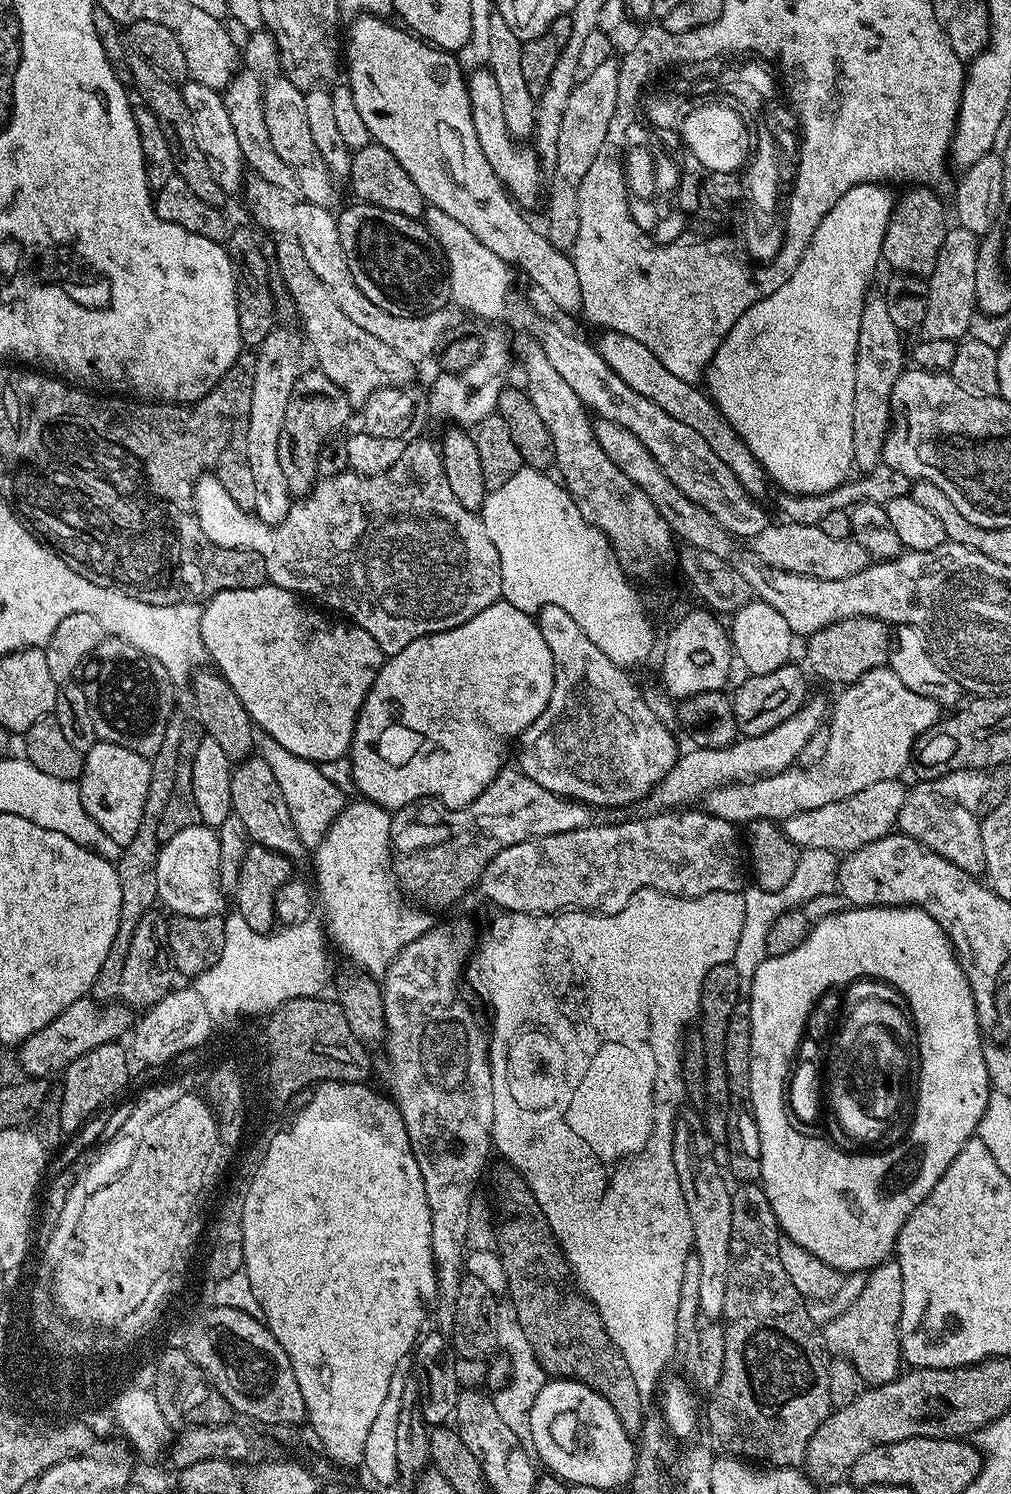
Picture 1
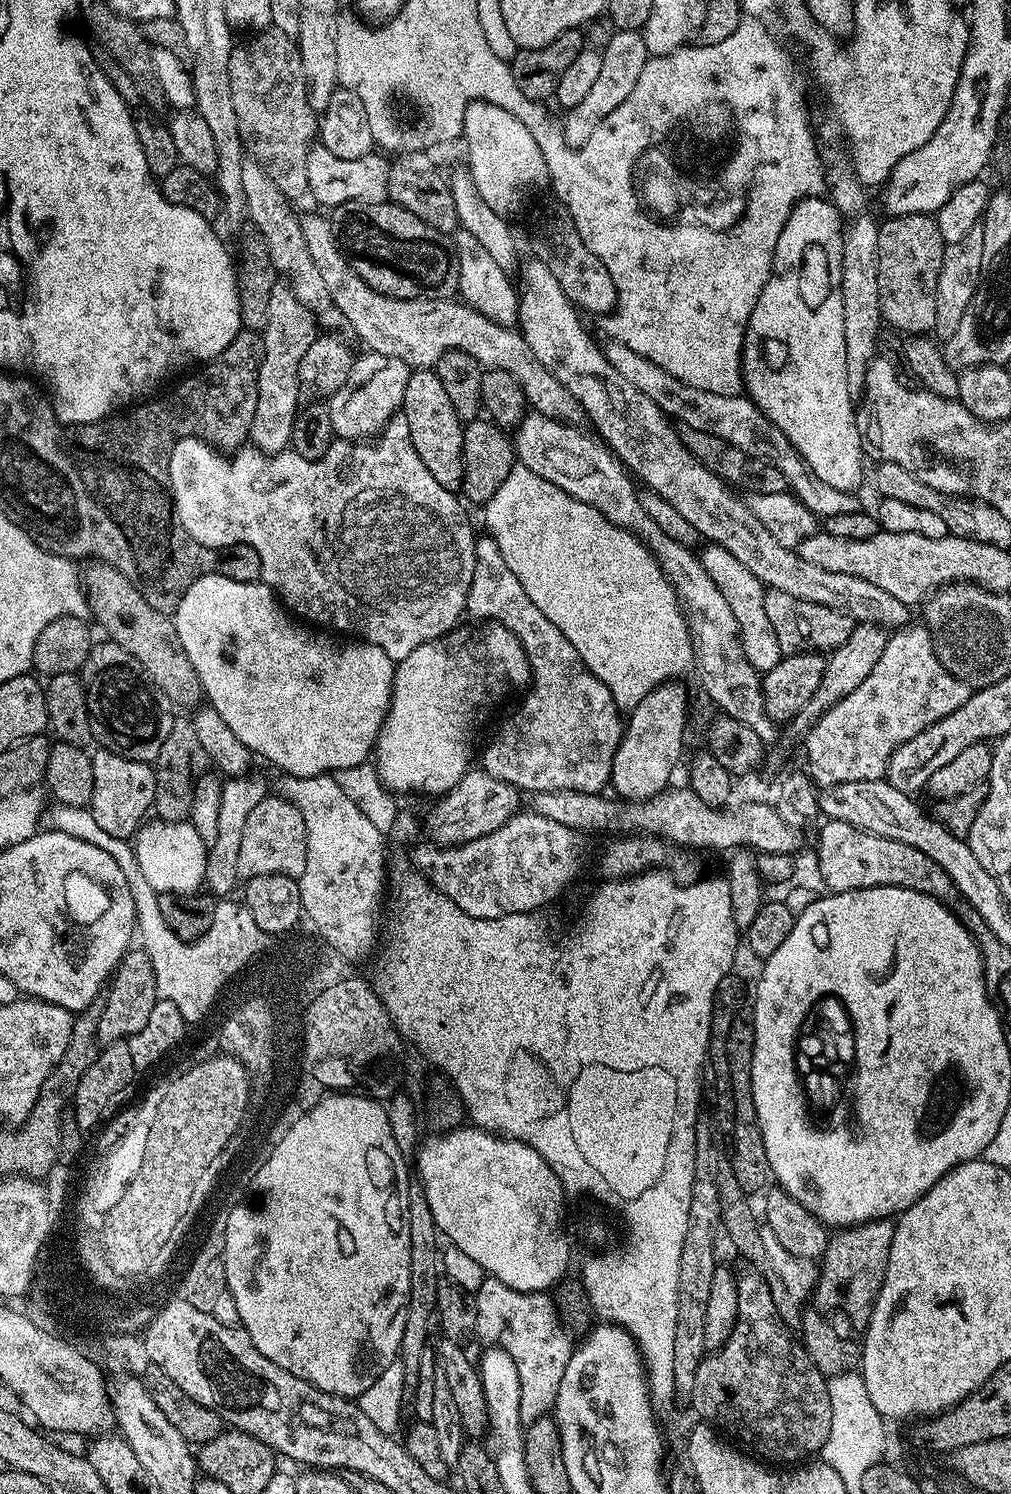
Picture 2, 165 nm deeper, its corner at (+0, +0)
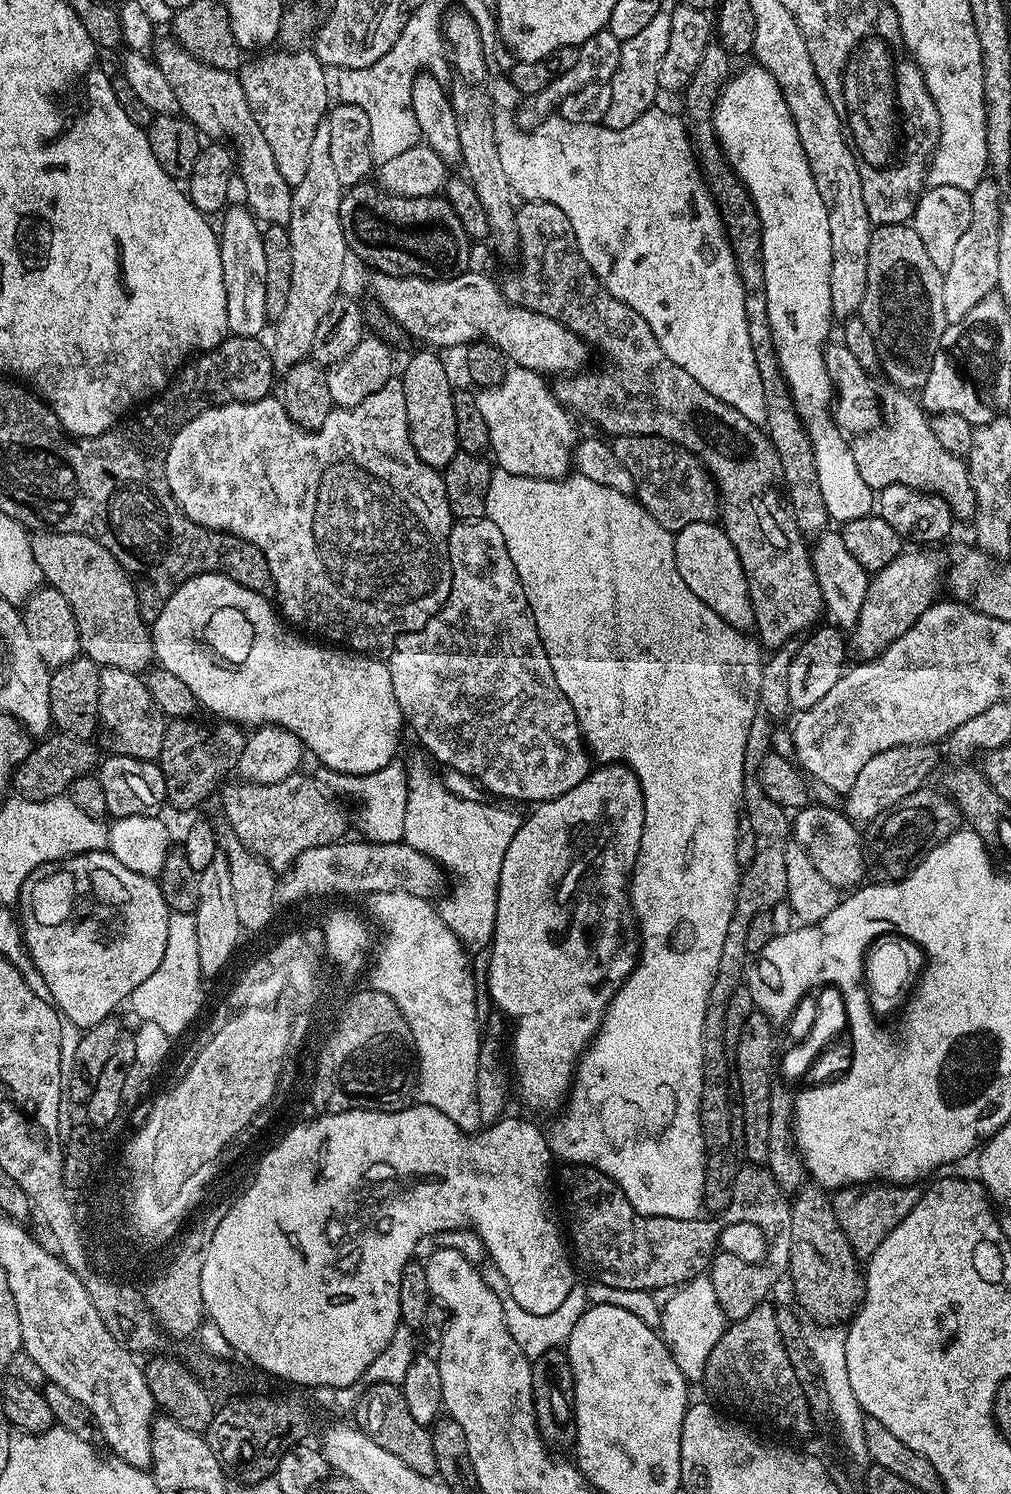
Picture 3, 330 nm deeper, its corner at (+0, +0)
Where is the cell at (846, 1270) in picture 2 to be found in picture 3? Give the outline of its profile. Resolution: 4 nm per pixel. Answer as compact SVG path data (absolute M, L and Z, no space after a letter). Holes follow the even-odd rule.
M869 1182L867 1184L849 1184L846 1188L837 1188L831 1193L831 1197L834 1214L846 1234L850 1246L856 1251L857 1256L867 1258L874 1254L874 1250L878 1246L882 1246L882 1238L886 1238L886 1234L890 1234L890 1230L894 1230L894 1226L898 1226L898 1222L902 1222L902 1218L906 1218L906 1214L910 1214L910 1210L914 1210L914 1206L918 1206L920 1194L921 1189L916 1184Z

